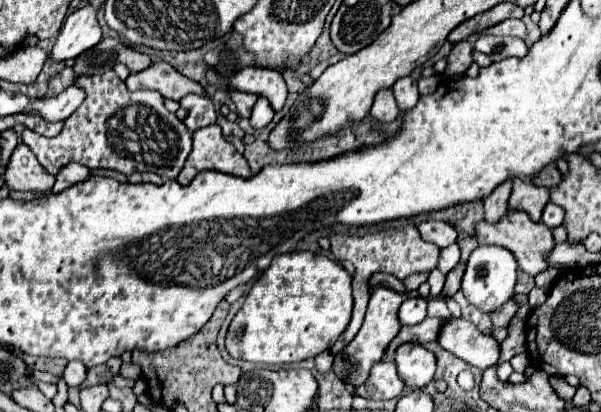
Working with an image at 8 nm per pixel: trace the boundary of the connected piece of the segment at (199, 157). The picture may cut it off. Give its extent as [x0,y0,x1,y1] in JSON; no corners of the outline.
[178,124,250,184]

